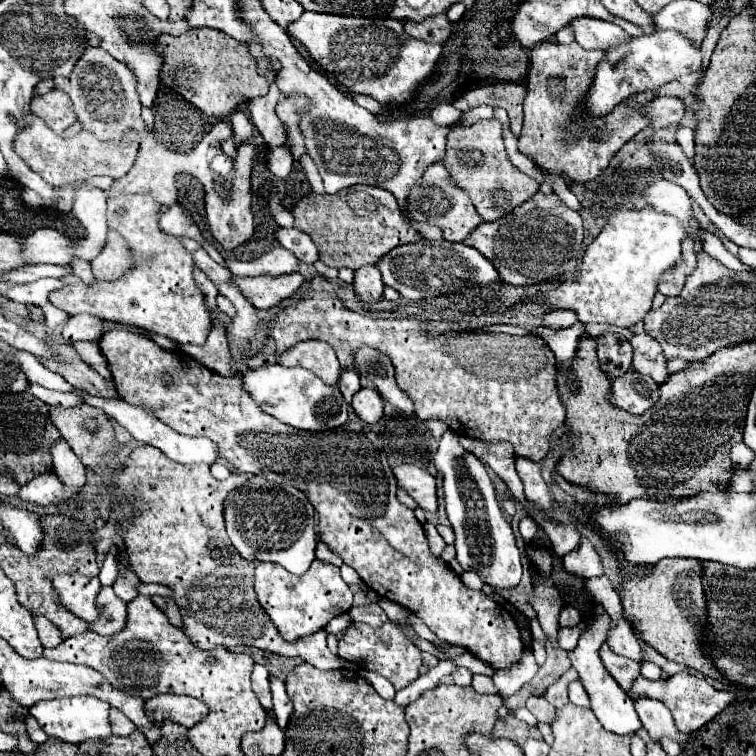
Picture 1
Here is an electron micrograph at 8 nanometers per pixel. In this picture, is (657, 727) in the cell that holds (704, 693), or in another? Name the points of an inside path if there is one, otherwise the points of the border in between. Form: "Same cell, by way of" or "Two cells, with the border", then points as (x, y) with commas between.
Two cells, with the border (633, 699), (646, 695), (663, 702), (672, 713), (677, 729), (682, 733)

